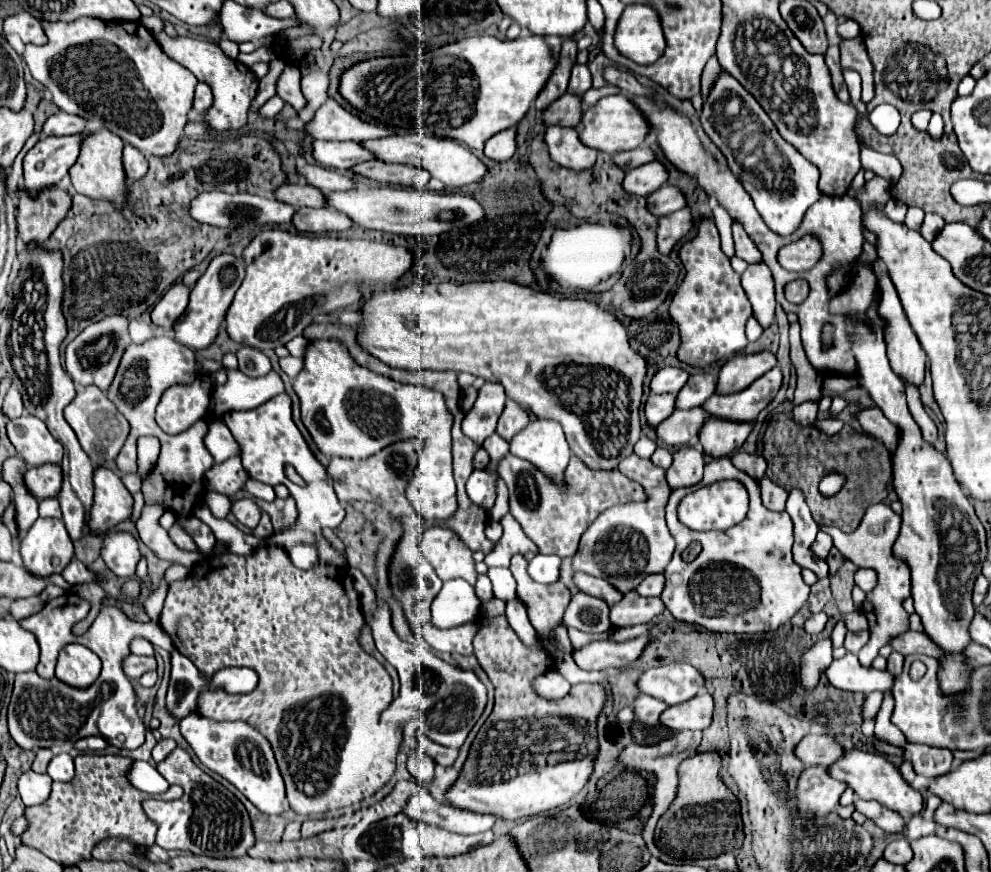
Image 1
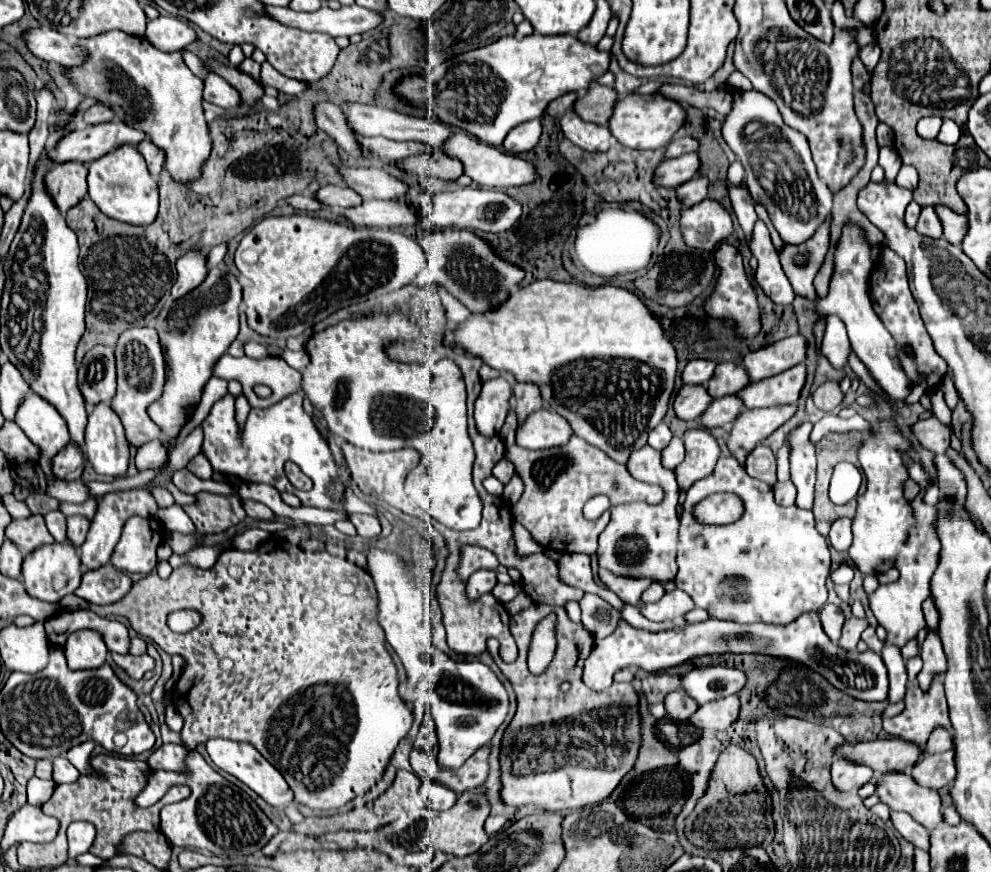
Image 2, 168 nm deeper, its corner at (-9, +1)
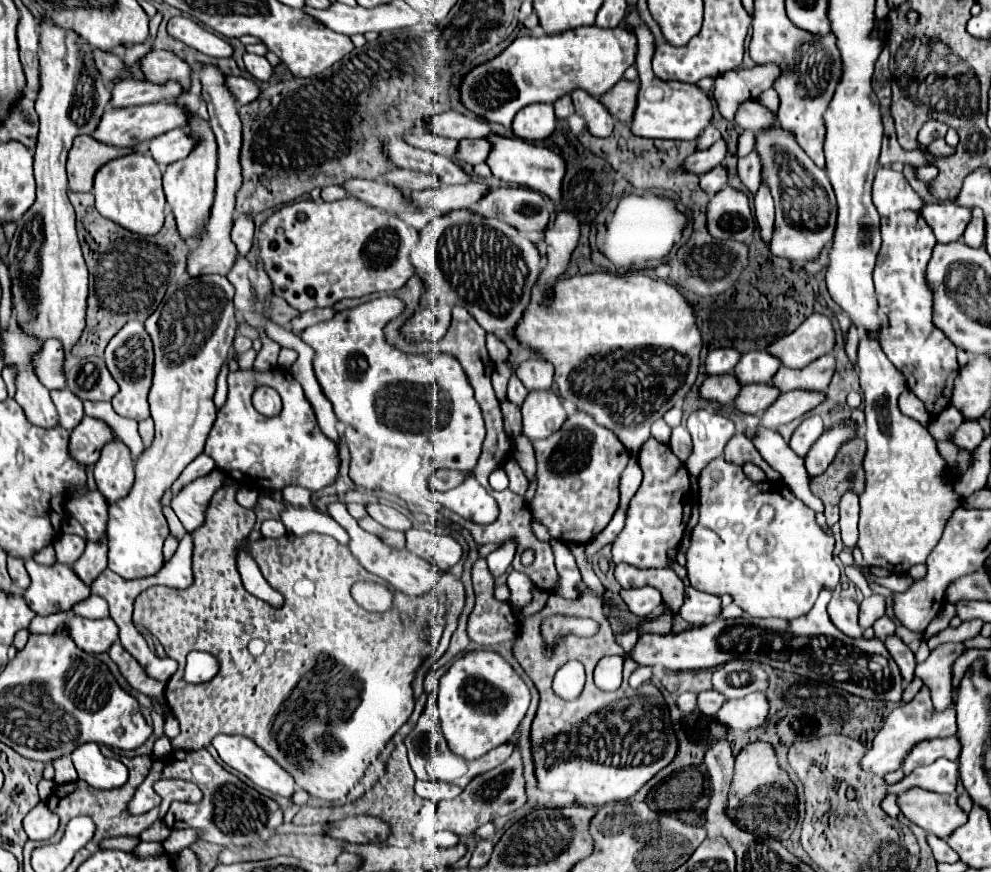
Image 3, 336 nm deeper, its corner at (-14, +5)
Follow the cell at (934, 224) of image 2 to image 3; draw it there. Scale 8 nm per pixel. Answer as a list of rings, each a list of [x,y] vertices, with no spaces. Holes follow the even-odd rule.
[[[940,202],[940,204],[926,204],[920,210],[926,224],[930,224],[938,242],[954,242],[960,240],[966,220],[970,220],[970,208],[958,206],[954,202]]]

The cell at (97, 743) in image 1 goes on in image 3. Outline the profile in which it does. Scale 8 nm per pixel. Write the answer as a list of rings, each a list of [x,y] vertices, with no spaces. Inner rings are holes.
[[[94,742],[78,746],[70,754],[70,758],[76,766],[78,778],[82,778],[94,788],[110,790],[122,786],[128,780],[128,768],[122,766],[118,760],[104,758],[98,744]]]

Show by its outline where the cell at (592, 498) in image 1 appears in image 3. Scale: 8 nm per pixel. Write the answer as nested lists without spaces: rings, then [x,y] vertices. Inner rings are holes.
[[[574,412],[550,438],[532,442],[538,464],[538,488],[530,500],[530,512],[552,538],[568,544],[588,544],[612,520],[620,506],[618,478],[628,464],[628,452],[620,440],[594,424],[590,416]]]

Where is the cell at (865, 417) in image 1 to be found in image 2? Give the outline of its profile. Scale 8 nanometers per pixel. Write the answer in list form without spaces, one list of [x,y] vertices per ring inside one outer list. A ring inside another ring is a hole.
[[[923,396],[921,398],[921,404],[923,408],[931,414],[927,420],[919,420],[915,426],[913,426],[913,432],[915,436],[919,438],[919,442],[931,450],[933,454],[945,454],[949,450],[949,444],[951,444],[951,434],[953,434],[953,428],[949,424],[943,424],[937,420],[937,416],[933,414],[931,410],[931,400],[929,396]]]

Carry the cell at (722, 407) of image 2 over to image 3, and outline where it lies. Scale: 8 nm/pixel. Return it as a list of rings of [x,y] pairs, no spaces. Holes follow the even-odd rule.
[[[744,384],[734,398],[734,408],[744,414],[762,414],[778,398],[778,390],[768,384]]]

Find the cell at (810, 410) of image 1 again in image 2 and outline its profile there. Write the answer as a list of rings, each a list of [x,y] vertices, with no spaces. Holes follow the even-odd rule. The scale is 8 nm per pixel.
[[[805,422],[787,436],[791,448],[791,482],[797,488],[797,506],[811,510],[813,506],[813,486],[815,486],[815,446],[809,440],[813,424]]]

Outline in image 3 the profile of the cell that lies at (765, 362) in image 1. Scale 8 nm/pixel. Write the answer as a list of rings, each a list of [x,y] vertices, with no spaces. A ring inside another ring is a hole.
[[[824,314],[808,316],[792,334],[774,340],[766,352],[786,368],[804,368],[812,360],[832,352],[834,328]]]

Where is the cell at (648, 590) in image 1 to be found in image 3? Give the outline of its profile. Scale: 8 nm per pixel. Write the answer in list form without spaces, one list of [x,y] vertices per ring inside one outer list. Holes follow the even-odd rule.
[[[644,586],[644,588],[634,588],[634,590],[622,590],[620,592],[624,602],[630,606],[630,610],[636,616],[646,616],[650,614],[660,602],[662,602],[662,594],[660,590],[652,588],[652,586]]]

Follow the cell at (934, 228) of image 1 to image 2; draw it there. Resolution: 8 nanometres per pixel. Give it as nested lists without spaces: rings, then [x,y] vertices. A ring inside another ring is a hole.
[[[939,204],[935,206],[935,212],[937,216],[941,218],[943,222],[943,230],[945,230],[945,238],[955,244],[955,246],[961,246],[961,240],[965,238],[965,232],[969,230],[969,218],[967,214],[957,214],[953,212],[951,208]]]

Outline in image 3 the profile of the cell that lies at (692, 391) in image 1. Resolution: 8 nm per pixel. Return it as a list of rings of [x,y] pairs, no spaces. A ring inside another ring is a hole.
[[[758,350],[758,352],[748,352],[742,354],[738,364],[734,366],[732,374],[740,384],[750,384],[750,382],[760,382],[766,384],[770,382],[770,376],[780,368],[780,360]]]

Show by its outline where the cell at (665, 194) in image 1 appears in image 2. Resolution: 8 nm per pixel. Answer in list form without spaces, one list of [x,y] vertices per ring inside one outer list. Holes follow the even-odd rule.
[[[695,176],[677,188],[677,196],[685,204],[685,208],[699,204],[701,200],[707,198],[707,194],[709,194],[709,178],[707,176]]]

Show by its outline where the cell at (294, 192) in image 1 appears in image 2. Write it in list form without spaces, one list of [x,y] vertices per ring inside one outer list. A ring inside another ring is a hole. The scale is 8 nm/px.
[[[337,184],[337,186],[323,186],[317,194],[319,202],[323,206],[331,206],[331,208],[353,208],[357,204],[361,204],[361,196],[357,192],[353,192],[347,184]]]

